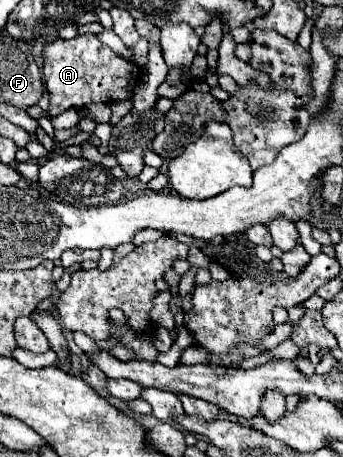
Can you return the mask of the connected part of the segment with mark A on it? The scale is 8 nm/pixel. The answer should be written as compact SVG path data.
M83 33L73 39L57 39L49 43L43 49L43 59L43 79L51 97L49 115L59 115L67 109L83 109L91 103L129 99L129 89L141 77L141 67L117 57L93 33Z

